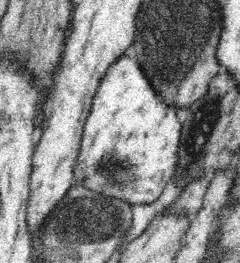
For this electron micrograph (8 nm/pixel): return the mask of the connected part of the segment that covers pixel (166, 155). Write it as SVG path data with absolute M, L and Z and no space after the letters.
M122 56L100 82L88 114L78 163L76 185L130 204L152 204L171 180L181 137L181 116L164 106L138 62Z

